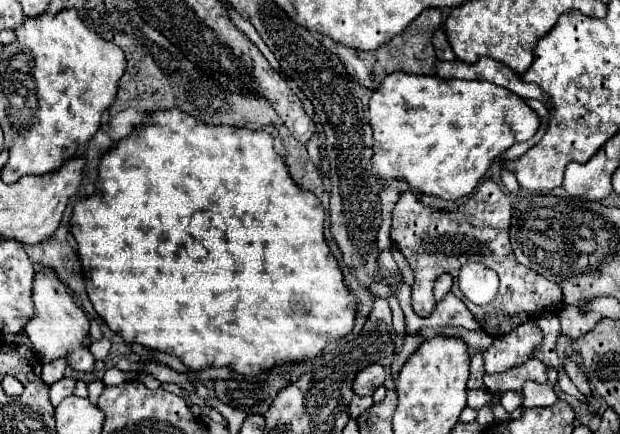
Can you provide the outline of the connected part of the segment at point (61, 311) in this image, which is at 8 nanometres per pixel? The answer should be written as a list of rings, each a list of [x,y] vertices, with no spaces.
[[[38,271],[34,277],[32,301],[34,301],[34,317],[30,319],[24,331],[30,337],[32,349],[42,359],[42,363],[50,363],[54,359],[66,359],[74,371],[82,371],[82,373],[94,371],[96,359],[90,353],[88,345],[84,343],[90,337],[88,333],[90,321],[86,313],[74,303],[66,285],[58,281],[54,275],[44,275],[42,271]]]

